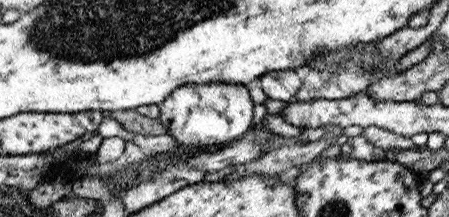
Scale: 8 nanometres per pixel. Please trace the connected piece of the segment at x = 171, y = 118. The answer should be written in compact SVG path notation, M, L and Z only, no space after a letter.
M185 84L158 104L158 117L159 122L167 127L168 136L180 145L205 147L235 142L248 136L253 124L253 106L249 87L245 84Z

